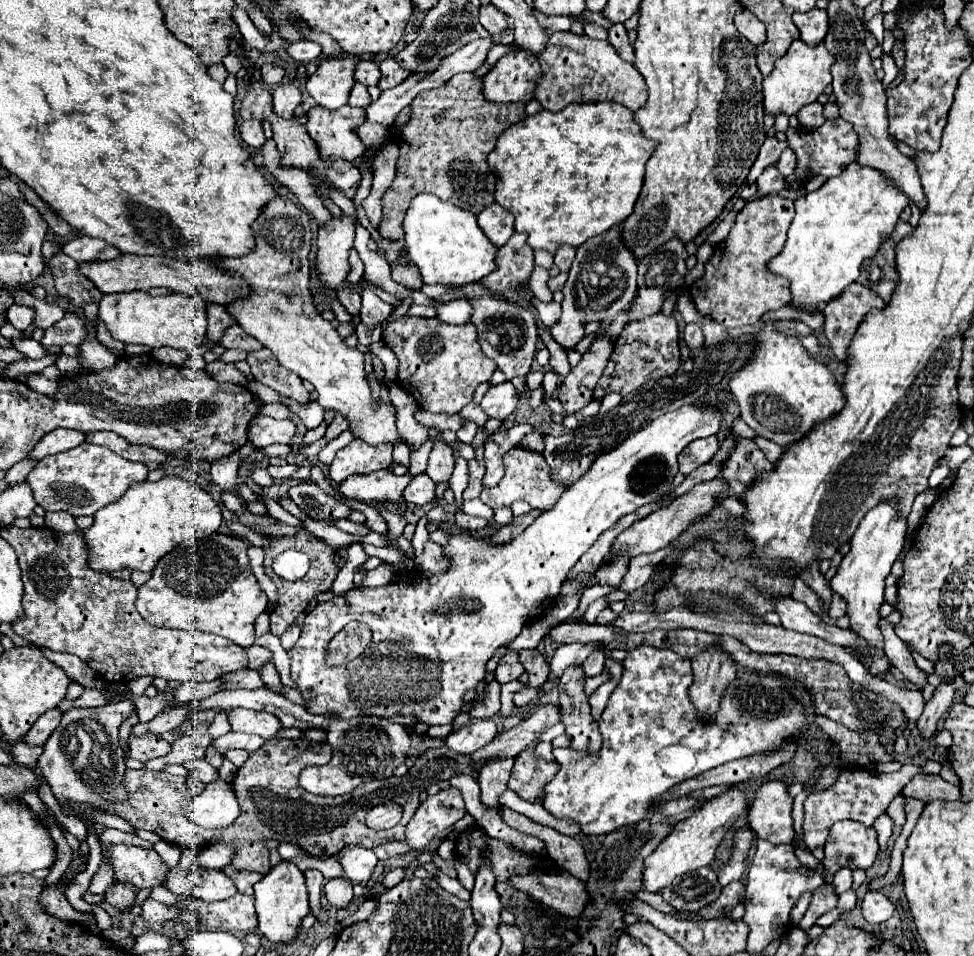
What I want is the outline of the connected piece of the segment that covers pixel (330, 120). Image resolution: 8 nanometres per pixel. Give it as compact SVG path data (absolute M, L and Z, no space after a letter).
M313 106L307 112L309 122L305 124L309 136L317 142L323 158L343 158L353 162L357 156L365 152L355 128L365 122L365 110L343 106L341 110L325 110L321 106Z

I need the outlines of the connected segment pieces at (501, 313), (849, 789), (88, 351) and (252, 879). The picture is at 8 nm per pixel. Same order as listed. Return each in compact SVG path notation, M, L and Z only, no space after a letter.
M491 294L469 298L469 302L473 306L471 324L479 332L479 344L483 348L485 356L495 360L497 368L501 372L505 372L507 380L511 380L513 376L527 376L531 370L533 358L535 358L537 338L539 338L537 336L537 320L535 320L533 310L513 304L499 296L491 296Z
M906 764L901 768L901 772L893 774L869 774L863 768L845 768L839 772L839 778L835 780L833 786L813 792L805 800L805 822L803 822L803 842L809 850L815 850L817 846L823 846L829 830L835 822L839 820L857 820L865 826L873 826L873 822L885 814L887 806L895 796L901 794L903 786L922 770L921 766Z
M85 320L85 324L87 324L87 330L89 330L89 340L79 346L79 352L81 352L81 358L83 358L81 366L87 368L87 370L93 370L93 372L113 368L113 364L117 364L117 356L95 340L95 328L87 320Z
M231 864L225 866L223 872L235 882L235 886L237 886L237 890L239 890L241 894L253 894L253 884L263 878L259 872L241 872L241 870L233 868Z

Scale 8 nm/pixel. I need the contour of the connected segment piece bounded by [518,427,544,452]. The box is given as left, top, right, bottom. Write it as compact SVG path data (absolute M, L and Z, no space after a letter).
M536 428L535 432L528 434L526 439L523 439L518 446L523 446L527 450L535 450L535 452L543 452L544 450L544 439L541 436L542 428Z

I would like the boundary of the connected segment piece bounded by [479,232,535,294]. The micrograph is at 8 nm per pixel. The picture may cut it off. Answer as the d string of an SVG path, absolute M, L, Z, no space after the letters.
M515 232L509 242L497 250L495 272L485 276L485 280L479 280L485 290L497 294L525 292L525 284L529 284L529 278L535 270L533 250L527 246L525 240L525 234Z

